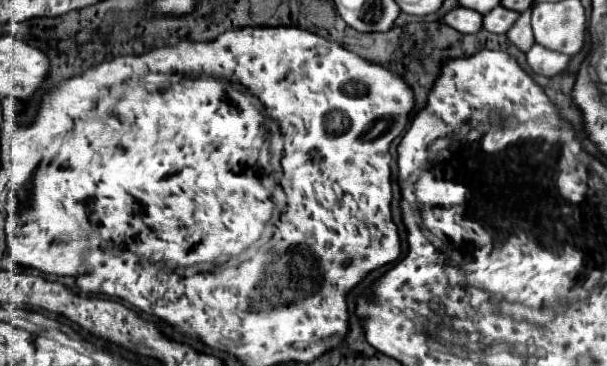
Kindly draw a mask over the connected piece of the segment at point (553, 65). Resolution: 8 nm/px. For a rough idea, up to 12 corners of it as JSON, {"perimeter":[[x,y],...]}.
{"perimeter":[[535,44],[525,56],[535,74],[555,76],[569,64],[565,54]]}

